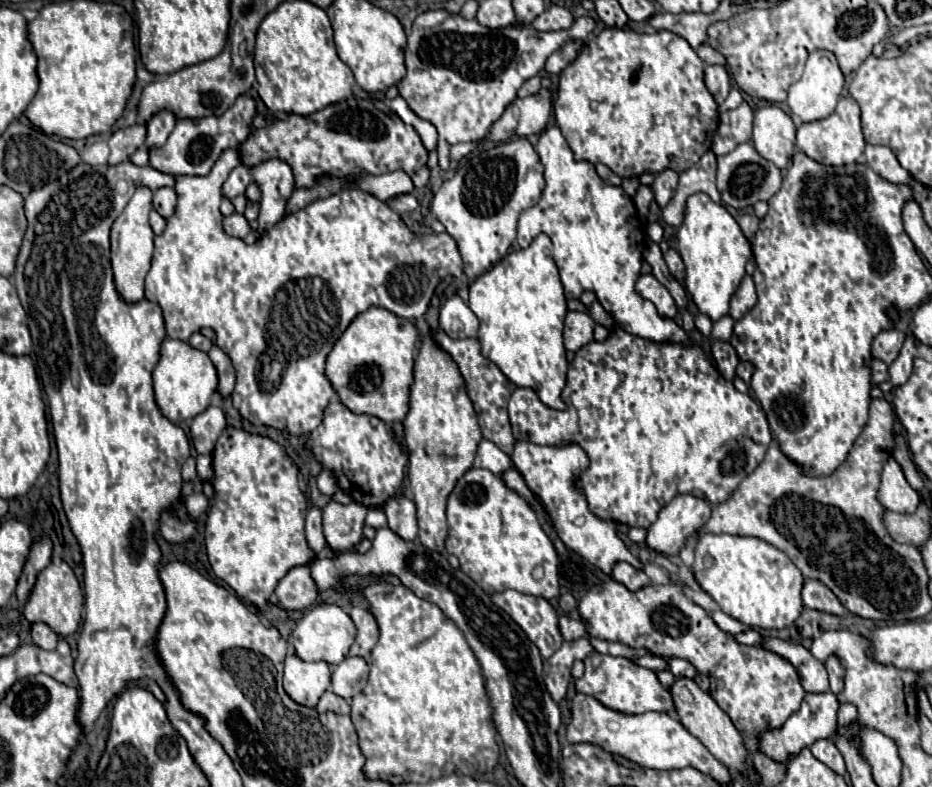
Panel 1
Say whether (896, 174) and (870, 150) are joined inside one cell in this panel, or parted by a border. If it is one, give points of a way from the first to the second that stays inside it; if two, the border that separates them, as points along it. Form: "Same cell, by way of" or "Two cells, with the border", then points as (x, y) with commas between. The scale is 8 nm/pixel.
Same cell, by way of (871, 163)

